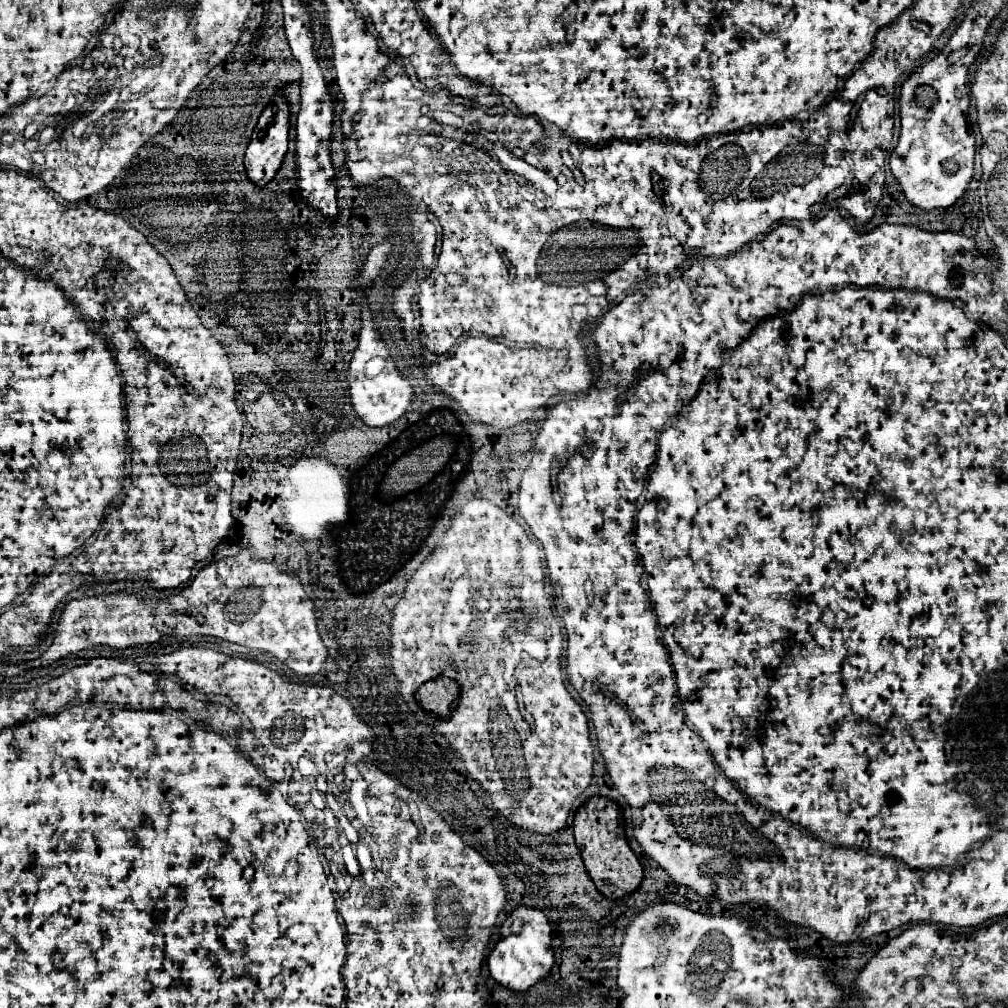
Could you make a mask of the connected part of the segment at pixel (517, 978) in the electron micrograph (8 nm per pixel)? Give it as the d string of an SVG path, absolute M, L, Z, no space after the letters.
M517 905L501 925L501 935L495 947L489 951L487 965L491 971L491 977L521 993L527 991L531 985L535 985L539 979L543 979L551 967L553 967L553 951L551 951L551 925L541 909Z

